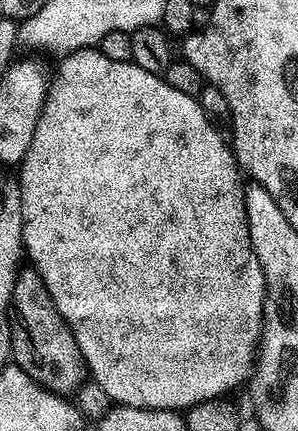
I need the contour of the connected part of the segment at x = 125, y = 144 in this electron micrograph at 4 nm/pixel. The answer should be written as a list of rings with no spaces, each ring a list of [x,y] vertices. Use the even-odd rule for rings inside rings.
[[[90,48],[87,50],[77,50],[74,54],[66,54],[64,58],[56,63],[57,71],[53,74],[53,80],[48,83],[48,90],[45,94],[45,103],[42,111],[39,112],[39,124],[35,124],[35,136],[31,139],[31,146],[27,148],[27,156],[21,161],[19,173],[21,173],[21,187],[19,193],[21,196],[21,241],[23,243],[24,253],[31,261],[32,269],[37,270],[42,277],[43,284],[46,286],[46,292],[50,294],[54,302],[54,308],[58,310],[59,315],[70,326],[74,333],[75,340],[78,341],[79,350],[82,352],[85,365],[88,367],[88,373],[92,381],[107,392],[110,403],[119,406],[130,406],[140,410],[176,410],[184,412],[189,407],[199,404],[203,400],[211,400],[228,395],[228,390],[233,390],[237,385],[244,383],[248,379],[255,361],[257,347],[261,340],[261,321],[265,319],[265,277],[263,268],[259,268],[259,256],[255,256],[255,248],[251,248],[251,232],[249,225],[245,223],[245,188],[246,183],[241,182],[243,171],[237,164],[237,158],[233,155],[230,143],[216,130],[210,116],[205,113],[198,99],[185,95],[171,84],[167,84],[160,73],[152,70],[144,70],[136,62],[120,62],[119,60],[107,60],[99,48]]]

